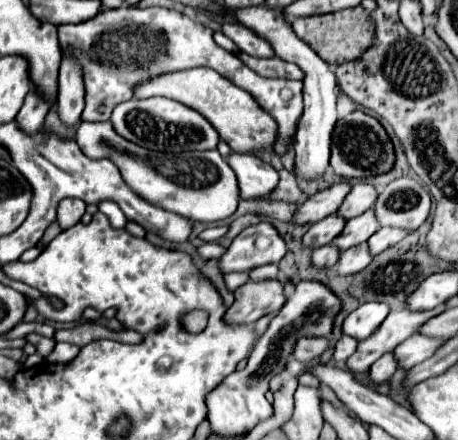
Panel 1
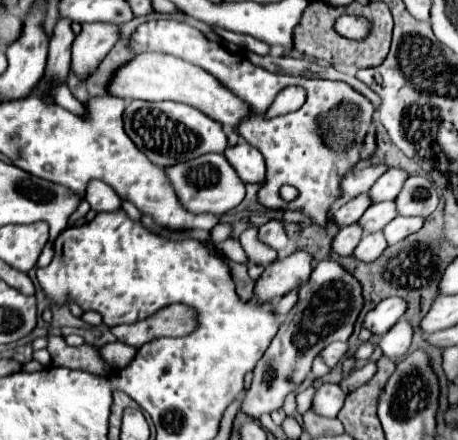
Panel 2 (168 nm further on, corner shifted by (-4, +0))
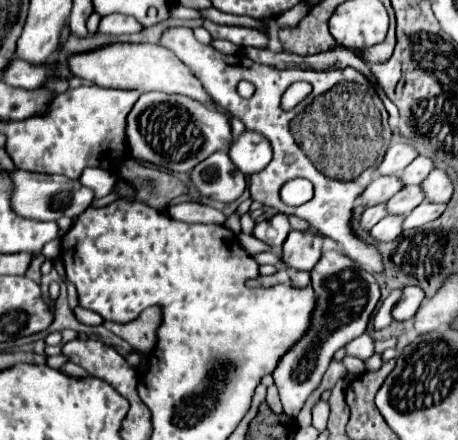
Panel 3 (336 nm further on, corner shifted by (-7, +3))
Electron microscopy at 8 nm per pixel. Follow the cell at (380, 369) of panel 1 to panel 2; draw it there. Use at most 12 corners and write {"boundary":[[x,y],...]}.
{"boundary":[[403,317],[381,337],[379,347],[391,359],[409,351],[413,327]]}

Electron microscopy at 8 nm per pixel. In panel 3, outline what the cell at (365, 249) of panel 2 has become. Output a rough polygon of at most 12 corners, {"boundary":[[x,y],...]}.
{"boundary":[[402,216],[382,218],[370,232],[376,242],[392,242]]}

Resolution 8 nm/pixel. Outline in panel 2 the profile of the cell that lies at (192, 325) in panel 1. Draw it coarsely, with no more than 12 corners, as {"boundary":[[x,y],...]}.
{"boundary":[[169,305],[149,319],[115,325],[117,341],[135,349],[197,327],[195,311]]}

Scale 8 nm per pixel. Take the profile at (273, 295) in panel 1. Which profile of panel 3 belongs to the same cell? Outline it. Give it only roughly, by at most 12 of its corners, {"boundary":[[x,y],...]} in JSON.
{"boundary":[[292,230],[282,262],[288,272],[310,272],[320,260],[322,236]]}

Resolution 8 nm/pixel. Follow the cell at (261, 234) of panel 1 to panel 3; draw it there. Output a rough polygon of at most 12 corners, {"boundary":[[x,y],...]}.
{"boundary":[[284,214],[262,220],[254,236],[282,248],[290,224]]}

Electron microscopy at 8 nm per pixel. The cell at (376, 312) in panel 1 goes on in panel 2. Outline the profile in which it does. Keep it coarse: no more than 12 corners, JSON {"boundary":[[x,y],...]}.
{"boundary":[[389,297],[369,311],[363,325],[383,335],[393,327],[407,303]]}

